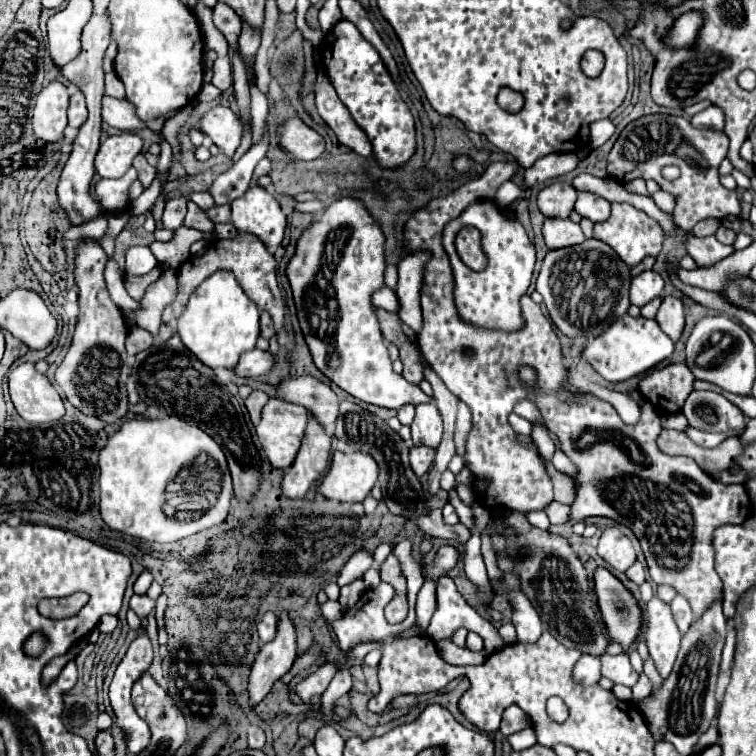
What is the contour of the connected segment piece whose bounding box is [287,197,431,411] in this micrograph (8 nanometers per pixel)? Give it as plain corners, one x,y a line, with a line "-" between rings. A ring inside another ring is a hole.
351,197
339,199
335,203
329,203
321,219
317,219
311,227
307,227
299,237
295,255
287,265
287,277
293,289
299,325
303,329
305,341
311,349
317,369
323,375
327,375
335,385
339,385
343,391
353,395
355,399
397,411
403,405
421,405
421,403
429,403
431,399
417,385
411,385
409,381
405,381
401,375
393,371
391,359
387,353
387,343
379,331
379,323
373,313
371,295
375,289
381,289
385,285
383,243
385,243
385,237
363,203

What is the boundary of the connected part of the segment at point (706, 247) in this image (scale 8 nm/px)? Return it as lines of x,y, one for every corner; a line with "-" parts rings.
685,233
685,249
695,259
697,267
713,267
715,263
723,261
731,253
735,253
733,247
719,243
713,235
711,237
693,237
691,233

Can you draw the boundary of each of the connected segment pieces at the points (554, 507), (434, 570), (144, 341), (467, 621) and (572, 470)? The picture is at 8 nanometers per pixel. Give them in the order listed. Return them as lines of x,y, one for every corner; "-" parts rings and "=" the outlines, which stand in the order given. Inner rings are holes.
551,503
549,509
545,509
545,513
549,515
549,521
553,525
563,525
563,523
569,523
569,505
561,505
561,503
=
441,547
437,557
435,557
435,563
433,565
423,565
423,575
429,575
433,581
437,581
437,577
441,577
445,571
453,569
455,563
459,561
459,551
453,549
453,547
=
131,329
131,333
127,335
127,353
129,355
141,353
149,345
153,345
153,337
145,329
=
441,577
437,581
437,611
431,617
427,635
433,641
449,639
457,627
465,627
467,631
479,633
485,641
487,655
505,645
497,629
483,615
479,615
457,591
453,579
=
555,451
555,455
553,455
553,465
555,465
561,473
565,473
565,475
569,475
569,477
577,475
577,467
573,465
573,461
571,461
563,451

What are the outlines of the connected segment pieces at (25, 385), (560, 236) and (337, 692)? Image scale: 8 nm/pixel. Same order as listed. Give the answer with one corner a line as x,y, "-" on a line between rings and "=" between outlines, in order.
21,363
13,371
9,371
9,395
17,413
29,423
49,423
65,415
65,407
57,389
49,383
49,379
43,373
37,373
33,363
=
545,219
543,237
551,251
561,247
571,247
585,241
581,227
569,219
=
339,669
339,671
335,673
331,685
329,685
327,691
323,693
323,713
325,713
325,715
329,715
329,713
333,711
333,701
335,701
335,699
339,699
341,695
345,695
345,693
351,691
351,681
353,681
353,677
351,677
351,673
349,673
347,669
345,669
345,671

